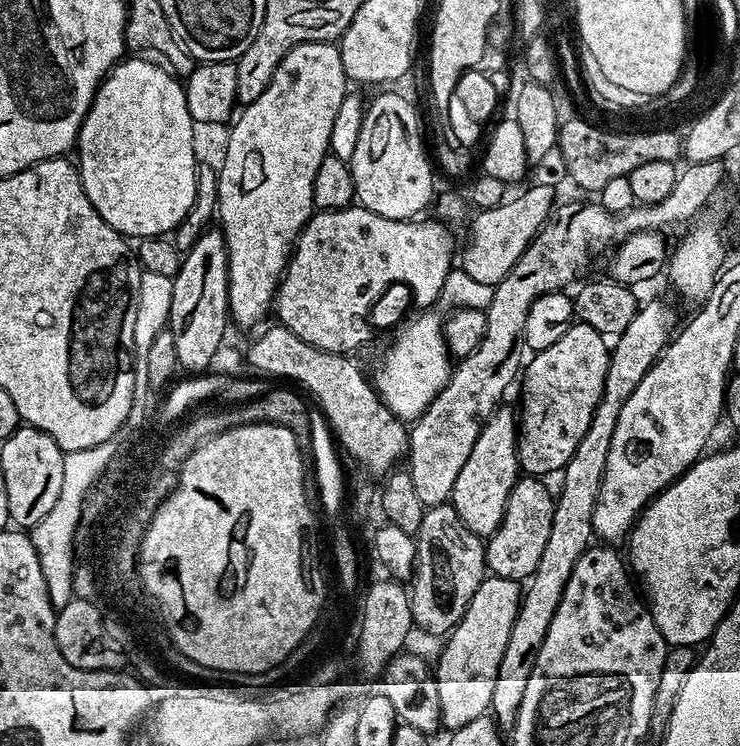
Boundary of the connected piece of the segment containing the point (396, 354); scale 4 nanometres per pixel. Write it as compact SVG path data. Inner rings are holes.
M420 320L409 328L399 329L400 337L384 352L384 364L376 368L374 387L384 404L404 422L415 421L430 406L430 402L446 386L454 367L443 327L424 328Z

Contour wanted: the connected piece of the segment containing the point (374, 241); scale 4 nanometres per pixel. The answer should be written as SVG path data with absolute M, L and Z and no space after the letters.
M359 206L335 208L329 212L313 211L312 217L304 223L294 251L288 258L288 267L280 277L274 297L275 319L310 346L328 352L352 354L355 348L367 342L368 336L364 331L370 328L371 306L392 283L406 283L412 288L413 297L424 296L426 303L437 303L446 278L453 271L452 255L457 255L458 246L456 248L456 240L448 229L451 227L445 221L424 219L382 218L382 214L374 214Z

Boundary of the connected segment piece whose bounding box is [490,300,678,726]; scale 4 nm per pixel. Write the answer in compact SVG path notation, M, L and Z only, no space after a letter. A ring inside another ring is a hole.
M652 300L649 304L644 302L639 305L630 324L615 337L611 345L606 382L602 386L602 398L598 398L598 406L594 406L594 418L590 418L590 426L586 426L586 434L582 434L582 442L578 442L578 450L574 450L570 462L562 470L564 481L560 484L560 496L558 492L554 500L550 538L546 538L546 550L542 550L542 558L538 562L536 573L527 581L523 589L520 609L516 612L494 678L490 712L497 725L508 726L515 721L516 710L522 700L526 682L532 673L532 661L536 650L544 640L550 618L553 617L554 610L564 593L566 582L577 571L578 558L584 549L589 547L591 540L588 539L593 539L592 514L600 484L603 482L607 454L622 406L630 398L630 394L637 389L643 376L659 359L677 328L676 312L666 301Z

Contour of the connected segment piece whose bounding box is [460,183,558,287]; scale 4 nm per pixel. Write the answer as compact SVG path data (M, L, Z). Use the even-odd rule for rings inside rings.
M529 185L522 194L507 199L500 205L481 209L470 230L470 243L460 254L463 273L483 285L495 287L513 268L514 263L521 257L543 227L545 221L554 210L552 204L557 187L552 185Z

